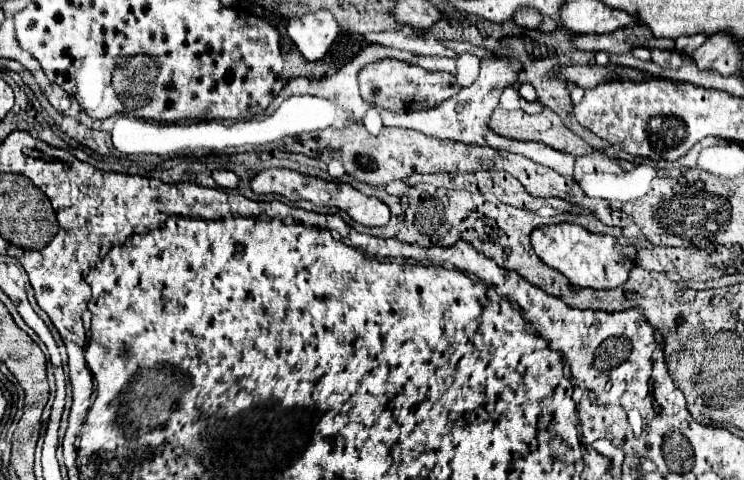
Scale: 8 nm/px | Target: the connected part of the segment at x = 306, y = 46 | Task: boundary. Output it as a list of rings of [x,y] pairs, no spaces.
[[[325,10],[291,18],[287,34],[307,60],[321,60],[339,34],[339,26]]]

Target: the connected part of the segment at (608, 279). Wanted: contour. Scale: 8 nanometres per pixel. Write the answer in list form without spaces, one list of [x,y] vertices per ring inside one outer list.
[[[577,224],[539,226],[531,232],[531,246],[547,266],[559,270],[571,284],[595,290],[609,290],[625,284],[637,254],[635,246],[619,244],[613,236],[593,234]]]

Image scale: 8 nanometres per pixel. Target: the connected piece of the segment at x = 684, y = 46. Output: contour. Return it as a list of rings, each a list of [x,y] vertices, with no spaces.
[[[697,34],[697,36],[687,36],[687,38],[677,38],[675,40],[675,50],[683,56],[691,56],[695,52],[697,46],[701,46],[707,40],[705,34]]]

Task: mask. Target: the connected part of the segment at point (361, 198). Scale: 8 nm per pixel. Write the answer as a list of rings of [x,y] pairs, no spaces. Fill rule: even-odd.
[[[269,168],[259,172],[253,180],[251,180],[251,190],[255,194],[281,194],[289,200],[309,200],[317,206],[335,206],[345,210],[355,222],[363,224],[363,226],[385,226],[391,218],[389,206],[385,202],[381,202],[379,198],[373,196],[365,196],[363,192],[355,190],[351,184],[343,184],[343,182],[327,182],[321,178],[313,178],[313,176],[303,176],[299,172],[287,170],[287,168]]]

